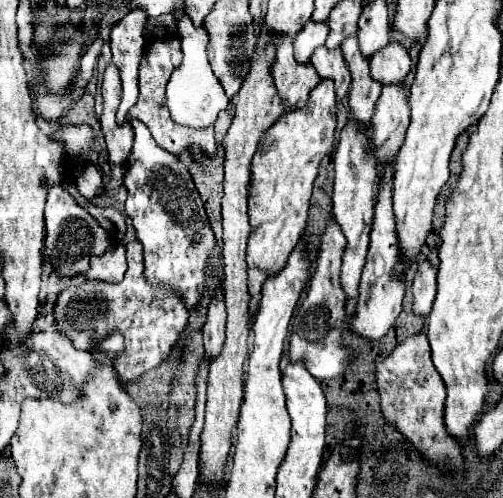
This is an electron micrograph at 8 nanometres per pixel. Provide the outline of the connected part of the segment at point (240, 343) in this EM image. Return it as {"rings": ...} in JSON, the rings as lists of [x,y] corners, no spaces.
{"rings":[[[266,32],[260,34],[260,46],[256,46],[254,60],[250,62],[250,72],[242,82],[238,96],[234,96],[234,120],[224,136],[224,158],[226,158],[226,176],[224,176],[224,198],[222,198],[222,226],[224,226],[224,278],[222,290],[226,300],[226,340],[222,352],[210,362],[208,378],[208,402],[206,402],[206,424],[202,430],[202,452],[200,452],[200,476],[210,482],[224,478],[224,464],[232,444],[232,428],[238,422],[238,412],[242,406],[242,374],[244,362],[248,358],[248,336],[250,336],[250,316],[248,316],[248,292],[246,292],[246,240],[250,234],[250,224],[246,220],[246,184],[250,180],[250,162],[258,150],[258,144],[264,132],[282,116],[282,100],[270,84],[270,64],[276,56],[276,44],[270,44]]]}

